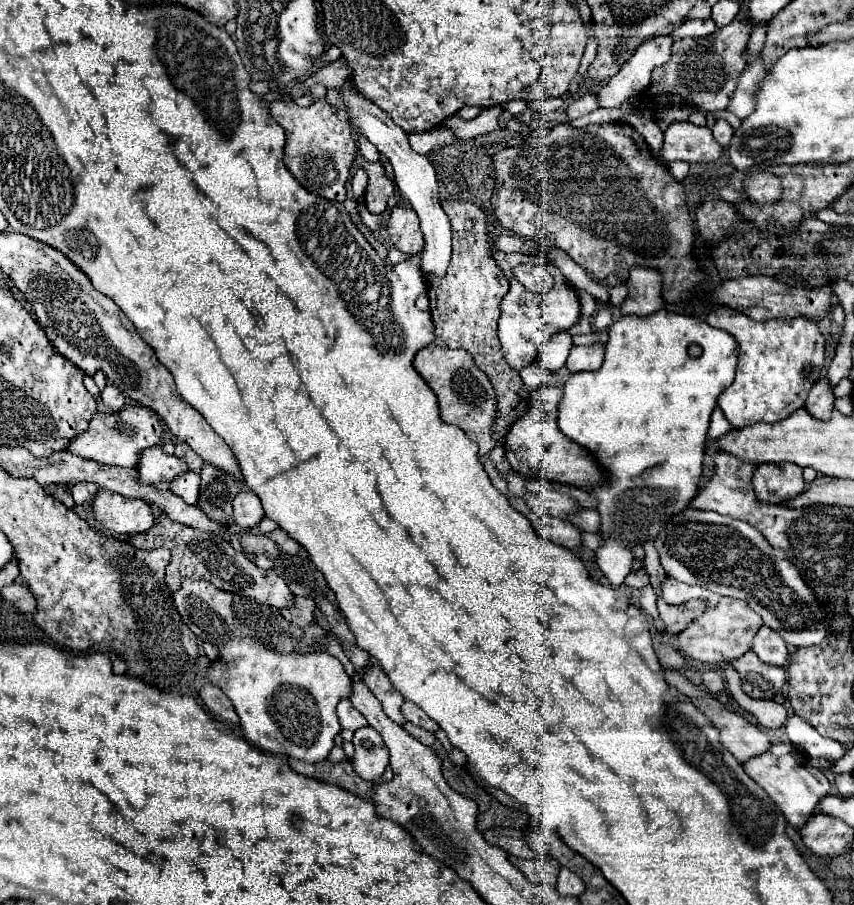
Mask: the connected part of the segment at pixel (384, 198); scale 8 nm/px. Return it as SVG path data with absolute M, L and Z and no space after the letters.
M366 162L362 164L364 172L368 174L368 188L366 188L366 208L372 214L384 214L388 206L388 198L394 192L394 182L386 178L384 168L380 162Z

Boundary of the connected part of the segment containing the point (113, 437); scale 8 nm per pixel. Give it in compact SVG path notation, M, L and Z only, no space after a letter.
M128 406L116 414L98 412L94 416L94 420L90 422L90 428L70 440L68 452L72 452L74 456L80 456L80 458L86 458L86 460L100 462L100 464L132 468L132 466L136 466L138 456L146 448L160 444L162 436L164 436L164 424L156 414L152 414L152 410L148 410L144 406Z

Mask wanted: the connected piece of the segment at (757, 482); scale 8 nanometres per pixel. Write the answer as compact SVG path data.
M790 462L758 464L752 476L756 498L762 504L782 504L806 490L802 468Z

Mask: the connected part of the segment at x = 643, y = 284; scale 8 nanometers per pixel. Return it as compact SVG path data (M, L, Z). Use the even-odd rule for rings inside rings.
M646 268L630 270L630 278L625 281L630 296L620 306L622 316L648 316L658 312L662 308L660 278L662 276L658 276L658 272Z

